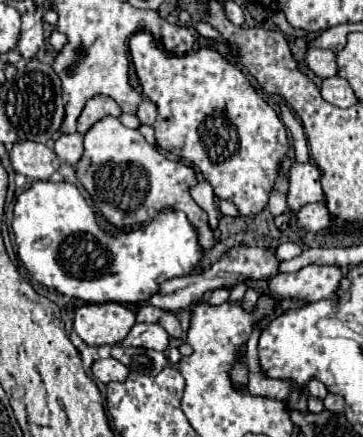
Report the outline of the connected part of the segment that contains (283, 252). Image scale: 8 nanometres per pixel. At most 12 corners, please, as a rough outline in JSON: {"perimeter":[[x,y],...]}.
{"perimeter":[[281,243],[275,249],[277,261],[289,261],[301,253],[301,247]]}

